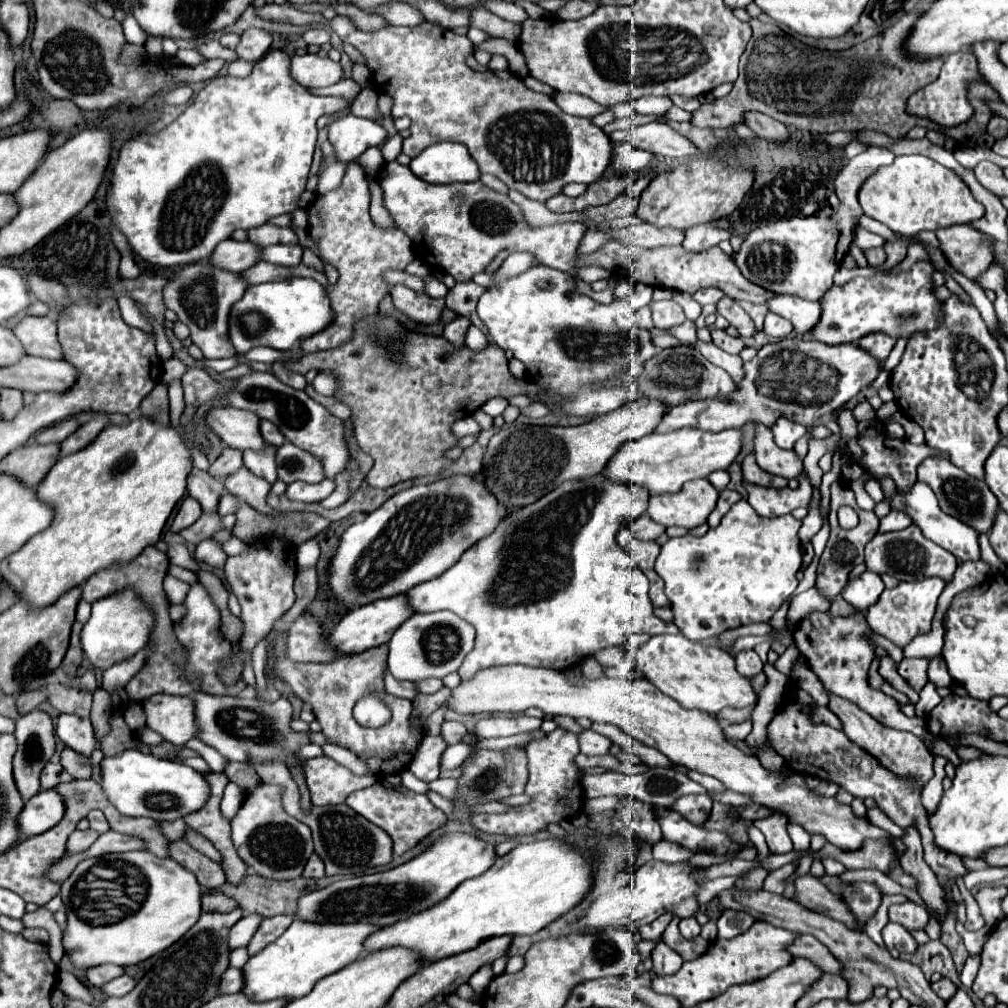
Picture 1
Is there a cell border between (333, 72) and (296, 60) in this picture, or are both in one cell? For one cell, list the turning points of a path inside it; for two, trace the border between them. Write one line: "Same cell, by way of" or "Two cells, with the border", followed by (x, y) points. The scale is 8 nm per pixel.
Same cell, by way of (313, 71)

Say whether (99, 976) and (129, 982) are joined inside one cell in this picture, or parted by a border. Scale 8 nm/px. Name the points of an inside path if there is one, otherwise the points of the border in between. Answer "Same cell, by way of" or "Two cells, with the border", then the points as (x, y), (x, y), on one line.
Two cells, with the border (103, 988), (103, 985), (106, 985), (107, 983), (109, 983), (109, 981), (112, 981), (113, 979), (116, 979), (117, 977), (120, 977), (124, 974)

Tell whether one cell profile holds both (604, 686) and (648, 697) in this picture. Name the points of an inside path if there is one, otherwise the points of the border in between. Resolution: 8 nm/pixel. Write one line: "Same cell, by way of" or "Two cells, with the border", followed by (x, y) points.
Same cell, by way of (639, 705), (648, 700)

